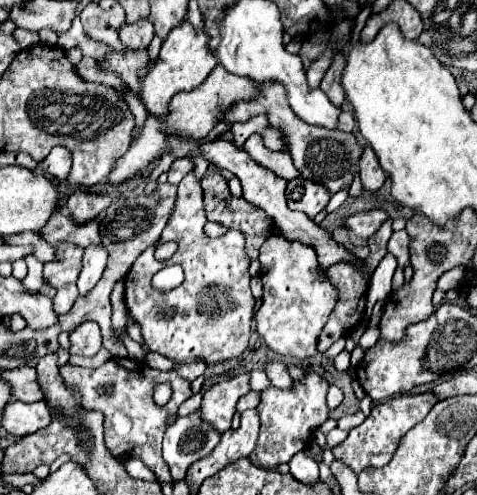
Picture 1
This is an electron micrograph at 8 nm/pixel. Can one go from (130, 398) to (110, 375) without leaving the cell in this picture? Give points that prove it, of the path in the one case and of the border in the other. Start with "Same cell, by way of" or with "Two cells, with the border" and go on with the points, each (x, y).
Same cell, by way of (121, 384)

